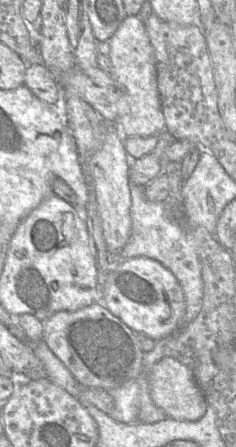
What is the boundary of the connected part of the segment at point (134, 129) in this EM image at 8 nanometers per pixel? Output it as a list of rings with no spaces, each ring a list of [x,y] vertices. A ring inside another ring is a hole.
[[[127,16],[108,42],[109,58],[113,65],[111,77],[124,88],[128,98],[128,113],[115,121],[122,135],[151,136],[166,131],[158,90],[155,51],[144,22],[138,16]]]

